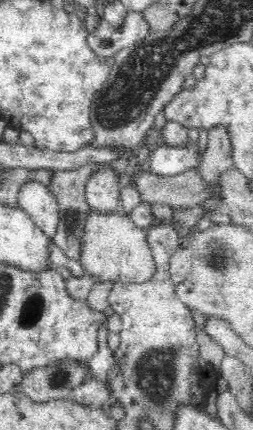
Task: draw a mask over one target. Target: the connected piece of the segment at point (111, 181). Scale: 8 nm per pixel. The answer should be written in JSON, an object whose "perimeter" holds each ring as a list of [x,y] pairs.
{"perimeter":[[[96,168],[86,182],[85,197],[90,207],[114,213],[121,193],[122,174],[114,168]]]}

